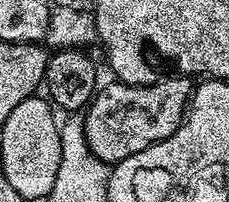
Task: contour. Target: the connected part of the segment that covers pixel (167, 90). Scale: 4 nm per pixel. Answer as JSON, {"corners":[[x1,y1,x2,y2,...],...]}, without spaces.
{"corners":[[163,77,157,83,149,83,147,87,133,87,127,83,110,81,91,99,89,107,85,108,85,133,92,154,97,162,113,165,148,149,148,145,156,145,182,126,186,118,188,104,192,99,192,83,186,77]]}

